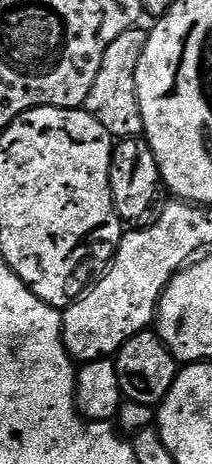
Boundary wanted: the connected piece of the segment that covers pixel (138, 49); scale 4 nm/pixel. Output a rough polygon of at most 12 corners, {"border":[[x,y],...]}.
{"border":[[149,31],[111,41],[84,110],[114,140],[144,136],[137,70]]}

